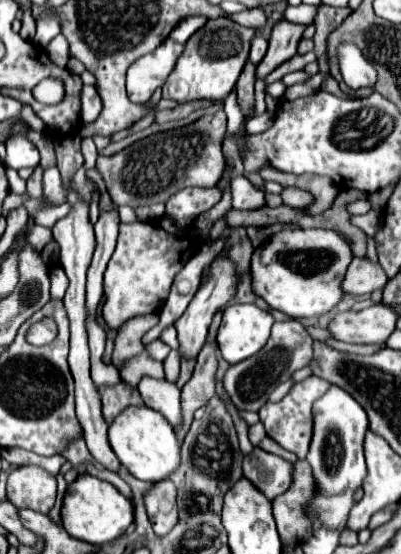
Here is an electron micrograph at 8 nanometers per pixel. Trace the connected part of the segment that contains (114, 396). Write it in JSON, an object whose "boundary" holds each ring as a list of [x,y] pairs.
{"boundary":[[[119,382],[119,386],[107,386],[107,390],[99,390],[99,392],[101,392],[103,414],[107,422],[111,422],[127,406],[143,406],[139,390],[125,382]]]}

